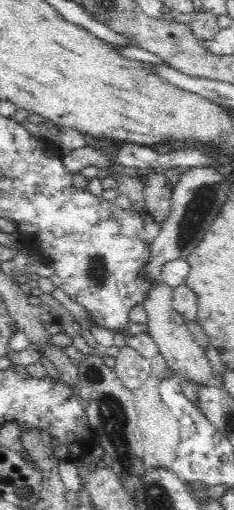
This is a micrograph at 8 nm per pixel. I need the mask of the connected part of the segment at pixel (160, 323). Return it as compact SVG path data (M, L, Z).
M163 281L155 282L142 301L147 312L147 327L151 338L158 344L158 349L168 368L175 370L176 377L182 380L193 380L197 385L213 383L213 373L206 351L199 347L187 328L183 314L173 308L173 288Z

